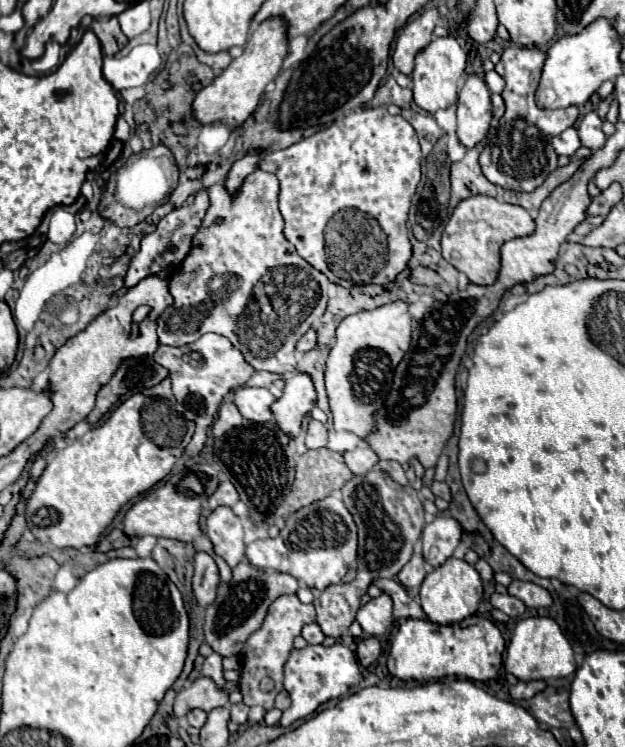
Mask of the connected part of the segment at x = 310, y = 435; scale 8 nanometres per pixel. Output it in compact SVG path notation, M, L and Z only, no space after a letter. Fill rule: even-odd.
M310 420L308 422L306 446L308 448L322 448L322 446L326 446L326 426L322 422L318 422L318 420Z

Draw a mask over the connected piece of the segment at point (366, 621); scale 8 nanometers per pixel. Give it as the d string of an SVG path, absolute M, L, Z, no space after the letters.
M382 592L378 598L368 600L356 614L362 630L370 636L382 636L392 624L392 598Z

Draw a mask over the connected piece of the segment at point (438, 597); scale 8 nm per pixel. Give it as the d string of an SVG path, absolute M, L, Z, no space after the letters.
M448 558L442 566L434 568L422 582L420 588L420 604L428 616L430 622L436 624L454 624L464 620L466 616L472 616L482 600L482 580L474 566L470 566L464 560Z

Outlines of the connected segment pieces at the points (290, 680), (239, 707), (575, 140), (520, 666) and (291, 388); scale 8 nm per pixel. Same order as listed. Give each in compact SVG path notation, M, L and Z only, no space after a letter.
M334 644L330 648L324 646L306 646L300 650L292 650L290 658L284 664L284 688L288 690L292 698L292 706L284 710L280 724L290 726L294 720L310 716L320 704L346 696L352 686L356 686L362 680L358 660L354 652L342 644Z
M234 704L232 706L232 722L236 722L236 724L246 724L246 720L248 720L248 712L250 712L250 708L246 706L246 704Z
M566 128L562 134L558 134L558 136L552 138L552 144L554 144L556 154L572 156L580 148L580 138L578 138L576 128Z
M524 618L518 622L514 636L506 650L504 668L514 674L518 680L548 680L548 678L564 678L576 670L574 650L560 626L552 618Z
M294 374L286 378L284 394L270 406L270 410L278 428L286 436L298 438L302 430L302 420L314 408L314 402L316 394L312 380L306 374Z

